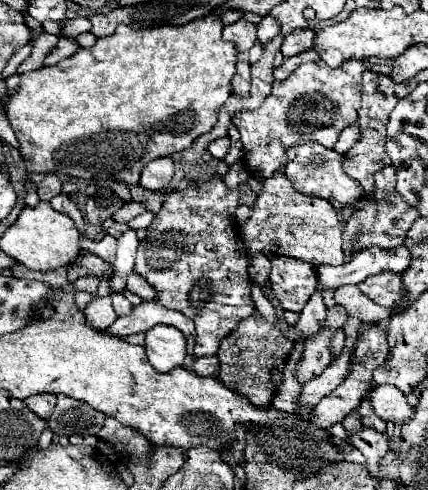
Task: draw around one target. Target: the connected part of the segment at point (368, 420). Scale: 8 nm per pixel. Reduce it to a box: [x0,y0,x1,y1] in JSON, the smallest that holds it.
[358,392,386,432]

